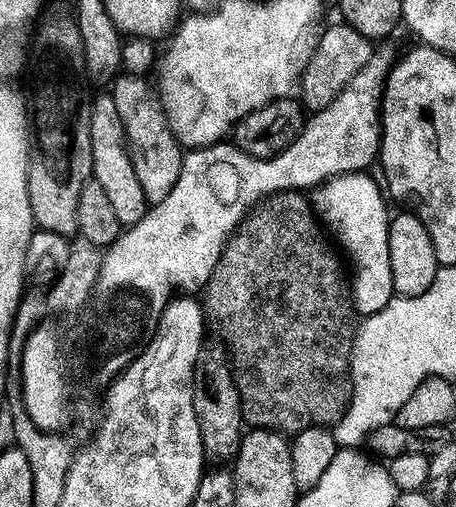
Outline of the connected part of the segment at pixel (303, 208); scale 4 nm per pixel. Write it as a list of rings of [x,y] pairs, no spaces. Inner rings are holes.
[[[301,191],[278,192],[275,196],[267,196],[261,204],[251,207],[246,219],[238,225],[234,235],[220,254],[218,265],[212,270],[210,280],[204,289],[204,312],[214,319],[218,327],[217,335],[230,353],[230,363],[234,365],[234,377],[242,403],[242,418],[250,428],[270,428],[283,434],[297,434],[309,428],[330,428],[337,424],[339,418],[350,411],[350,399],[354,393],[354,377],[352,361],[354,359],[354,338],[356,335],[356,313],[351,285],[342,277],[343,257],[336,251],[327,229],[320,223],[311,201],[306,200]]]

